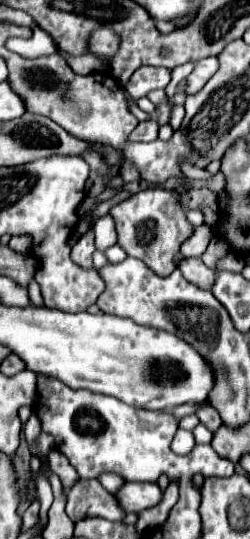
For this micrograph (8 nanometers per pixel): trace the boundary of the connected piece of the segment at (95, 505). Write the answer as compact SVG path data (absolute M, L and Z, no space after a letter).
M79 480L67 496L67 514L73 522L85 516L101 516L105 520L125 520L121 502L107 492L99 480Z

